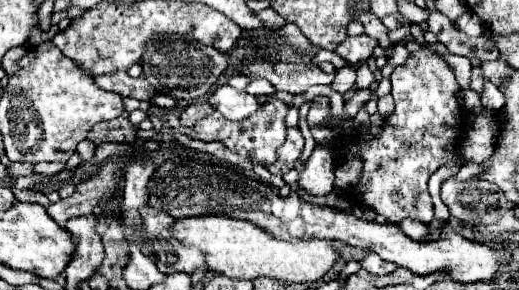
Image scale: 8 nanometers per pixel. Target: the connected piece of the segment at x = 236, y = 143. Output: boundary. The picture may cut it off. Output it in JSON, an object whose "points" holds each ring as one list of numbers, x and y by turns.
{"points":[[272,100,272,102,264,104,260,110,250,114,242,122,230,122,230,120,222,118,222,114,218,114,214,110,208,118,196,122,196,126,194,126,196,128,196,138,204,140,204,142,218,140,224,146,228,146,230,150,238,152,240,156,250,158,254,164,258,162,258,164,264,164,268,168,276,160,276,148,282,146,284,140,286,140,286,126,284,126,286,112,288,112,288,106,284,102,280,102,280,100]]}

